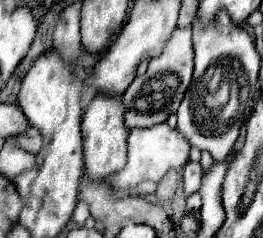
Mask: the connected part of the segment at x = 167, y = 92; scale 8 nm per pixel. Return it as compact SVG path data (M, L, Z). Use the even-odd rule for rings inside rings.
M176 28L164 52L158 58L152 58L144 76L136 76L128 90L122 96L126 106L124 122L128 128L152 128L160 122L166 122L170 114L174 114L182 102L182 96L190 84L194 66L194 50L192 50L192 28Z

